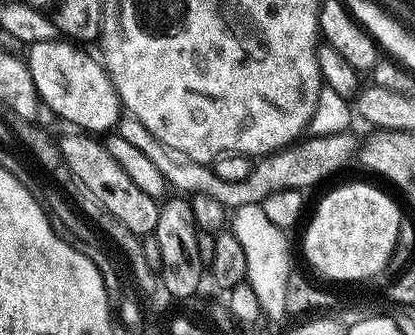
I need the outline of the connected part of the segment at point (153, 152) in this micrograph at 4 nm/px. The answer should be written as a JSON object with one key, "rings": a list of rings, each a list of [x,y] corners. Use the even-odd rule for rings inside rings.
{"rings":[[[131,115],[121,116],[118,122],[118,135],[122,139],[127,139],[137,151],[142,151],[162,171],[162,175],[168,180],[169,186],[173,190],[184,195],[208,195],[216,199],[218,203],[224,205],[225,210],[233,211],[247,204],[259,205],[266,199],[266,195],[274,195],[274,191],[290,191],[299,189],[308,191],[311,185],[316,185],[319,181],[324,181],[327,177],[335,175],[339,169],[347,167],[358,153],[358,141],[356,143],[355,132],[349,131],[338,135],[322,135],[314,137],[305,136],[295,143],[285,145],[283,149],[261,156],[255,162],[246,175],[246,179],[238,179],[235,183],[226,183],[224,179],[218,179],[218,175],[212,170],[211,164],[190,159],[182,151],[174,151],[166,147],[136,117]]]}

